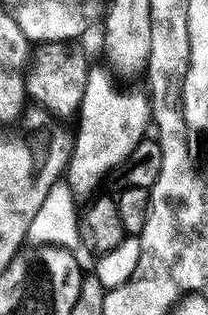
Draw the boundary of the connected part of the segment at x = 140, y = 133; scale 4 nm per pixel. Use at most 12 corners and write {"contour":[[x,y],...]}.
{"contour":[[88,72],[66,180],[91,200],[149,134],[149,96]]}

